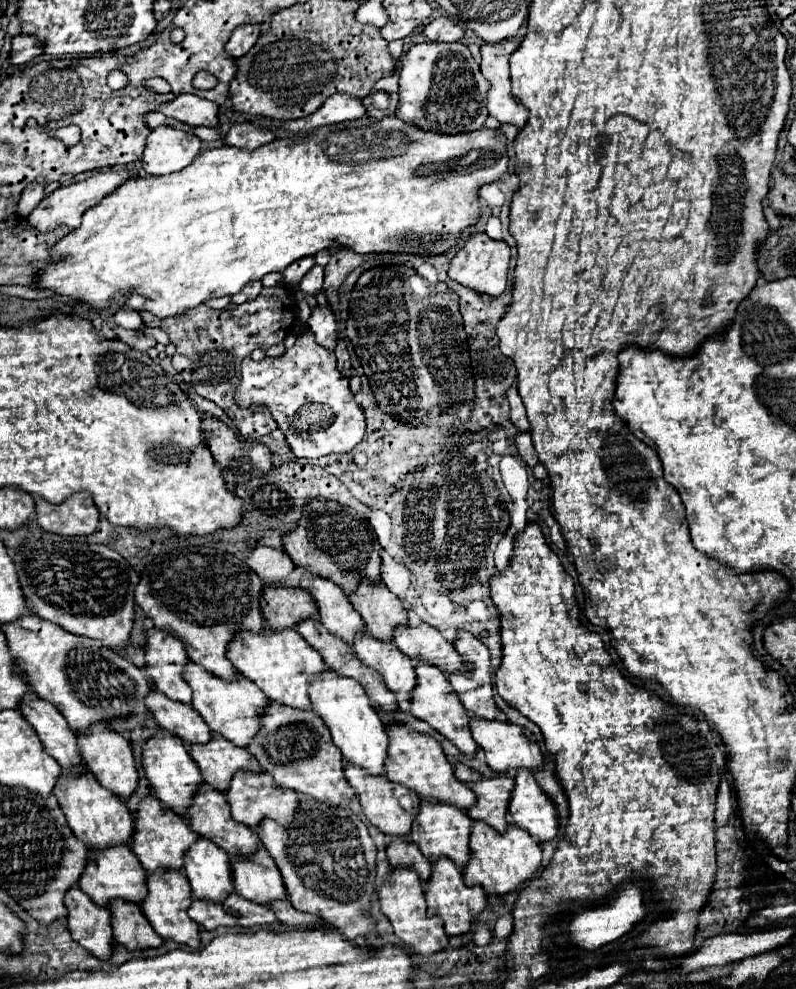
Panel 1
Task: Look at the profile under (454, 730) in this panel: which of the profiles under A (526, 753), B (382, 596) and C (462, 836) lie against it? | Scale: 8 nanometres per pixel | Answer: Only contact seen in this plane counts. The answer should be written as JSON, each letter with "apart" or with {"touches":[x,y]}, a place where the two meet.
{"A":{"touches":[472,735]},"B":"apart","C":"apart"}

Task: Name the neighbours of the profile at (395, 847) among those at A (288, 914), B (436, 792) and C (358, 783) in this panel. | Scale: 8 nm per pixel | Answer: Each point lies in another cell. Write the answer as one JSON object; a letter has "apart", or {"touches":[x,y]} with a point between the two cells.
{"A":"apart","B":"apart","C":{"touches":[399,837]}}

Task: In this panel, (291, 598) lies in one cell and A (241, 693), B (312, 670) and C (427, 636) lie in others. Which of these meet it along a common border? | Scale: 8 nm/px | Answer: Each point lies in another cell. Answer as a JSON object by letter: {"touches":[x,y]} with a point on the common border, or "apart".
{"A":"apart","B":{"touches":[281,631]},"C":"apart"}

